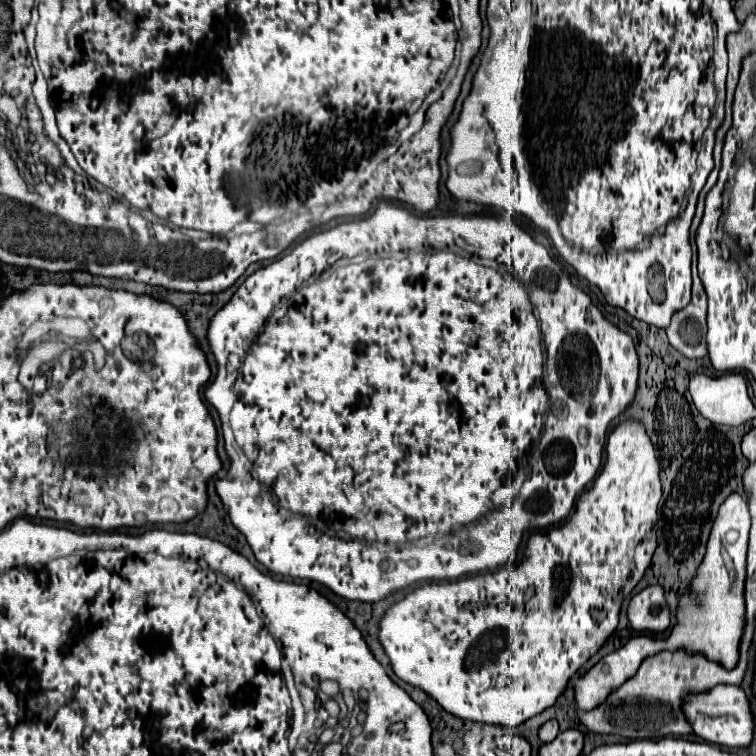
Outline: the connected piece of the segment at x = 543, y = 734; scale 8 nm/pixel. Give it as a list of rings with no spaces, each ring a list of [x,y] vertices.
[[[548,720],[548,722],[542,724],[540,730],[538,730],[540,742],[552,742],[552,740],[556,738],[556,734],[558,734],[558,722],[556,722],[556,720]]]

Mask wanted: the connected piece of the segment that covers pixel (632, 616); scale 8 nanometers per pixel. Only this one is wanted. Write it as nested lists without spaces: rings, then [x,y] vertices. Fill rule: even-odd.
[[[648,586],[638,592],[630,600],[626,614],[634,630],[660,632],[670,626],[670,612],[664,602],[664,592],[658,586]]]

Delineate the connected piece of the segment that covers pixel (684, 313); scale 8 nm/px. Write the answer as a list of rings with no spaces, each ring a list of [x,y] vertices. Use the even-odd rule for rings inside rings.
[[[696,266],[692,270],[692,300],[686,308],[674,312],[670,326],[666,328],[668,342],[686,358],[704,358],[706,356],[706,294],[698,280]]]

